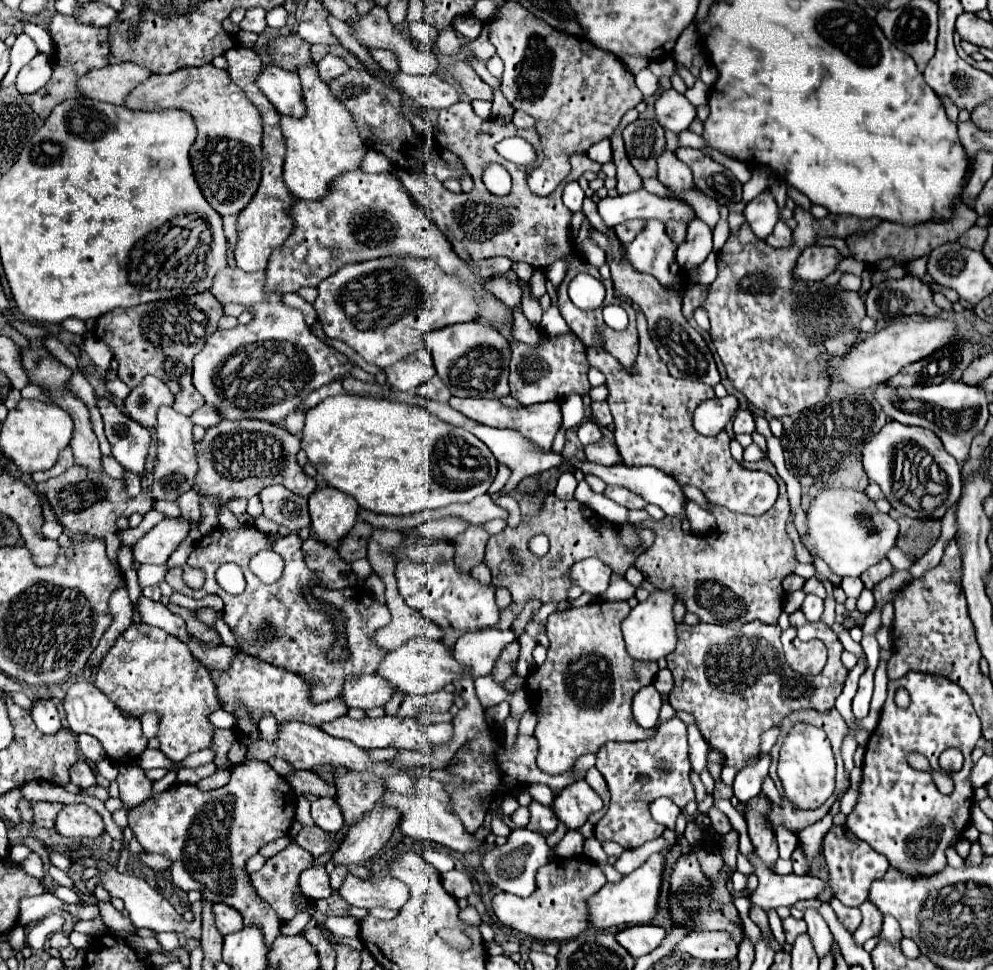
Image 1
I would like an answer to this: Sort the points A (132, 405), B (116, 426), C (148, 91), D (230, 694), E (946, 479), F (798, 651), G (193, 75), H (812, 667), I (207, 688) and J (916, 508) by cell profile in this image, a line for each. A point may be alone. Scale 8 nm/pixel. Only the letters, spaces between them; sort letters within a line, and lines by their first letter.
A
B
C G
D
E J
F H
I

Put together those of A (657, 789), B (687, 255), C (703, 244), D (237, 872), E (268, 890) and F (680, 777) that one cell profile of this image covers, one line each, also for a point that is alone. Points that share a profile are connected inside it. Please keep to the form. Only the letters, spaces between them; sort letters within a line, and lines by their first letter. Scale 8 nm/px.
A F
B C
D
E

